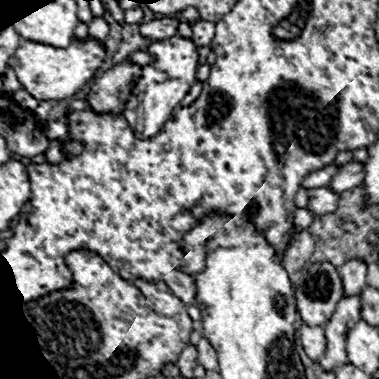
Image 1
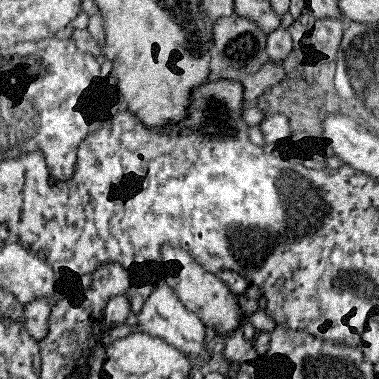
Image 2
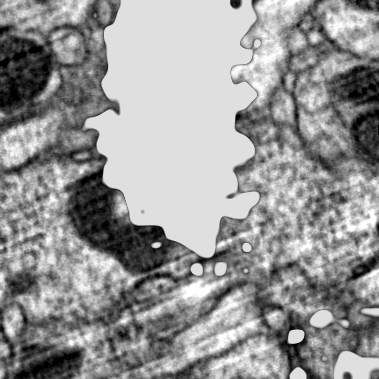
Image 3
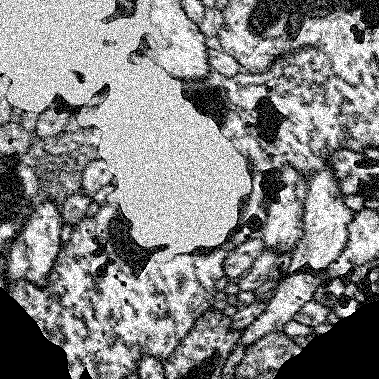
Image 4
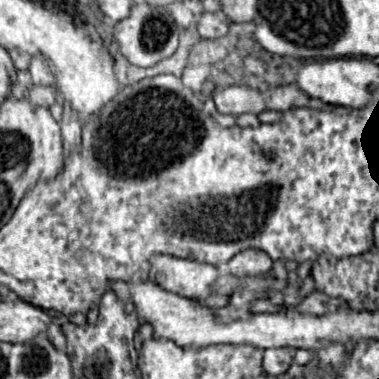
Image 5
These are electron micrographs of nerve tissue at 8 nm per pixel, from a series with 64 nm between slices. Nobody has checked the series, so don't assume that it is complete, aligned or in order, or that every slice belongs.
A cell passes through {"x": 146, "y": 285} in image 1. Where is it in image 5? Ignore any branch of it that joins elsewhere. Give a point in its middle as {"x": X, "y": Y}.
{"x": 70, "y": 125}

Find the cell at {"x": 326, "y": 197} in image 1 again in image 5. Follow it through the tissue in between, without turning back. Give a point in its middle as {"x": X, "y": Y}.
{"x": 239, "y": 100}

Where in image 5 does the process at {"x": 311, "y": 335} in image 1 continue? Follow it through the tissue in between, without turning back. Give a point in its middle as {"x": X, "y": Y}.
{"x": 114, "y": 4}

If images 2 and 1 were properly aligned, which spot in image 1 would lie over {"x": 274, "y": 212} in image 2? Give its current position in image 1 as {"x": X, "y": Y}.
{"x": 255, "y": 128}

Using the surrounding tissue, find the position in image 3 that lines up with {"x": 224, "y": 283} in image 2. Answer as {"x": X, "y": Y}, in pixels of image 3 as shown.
{"x": 165, "y": 288}

